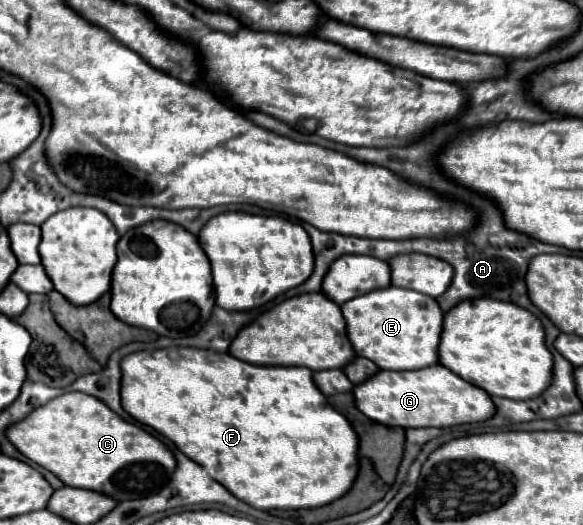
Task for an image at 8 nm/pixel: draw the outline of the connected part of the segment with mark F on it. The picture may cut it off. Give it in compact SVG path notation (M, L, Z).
M192 347L138 351L122 359L122 403L140 423L176 443L234 497L256 509L316 509L350 491L358 477L358 435L316 387L308 367L264 367Z

